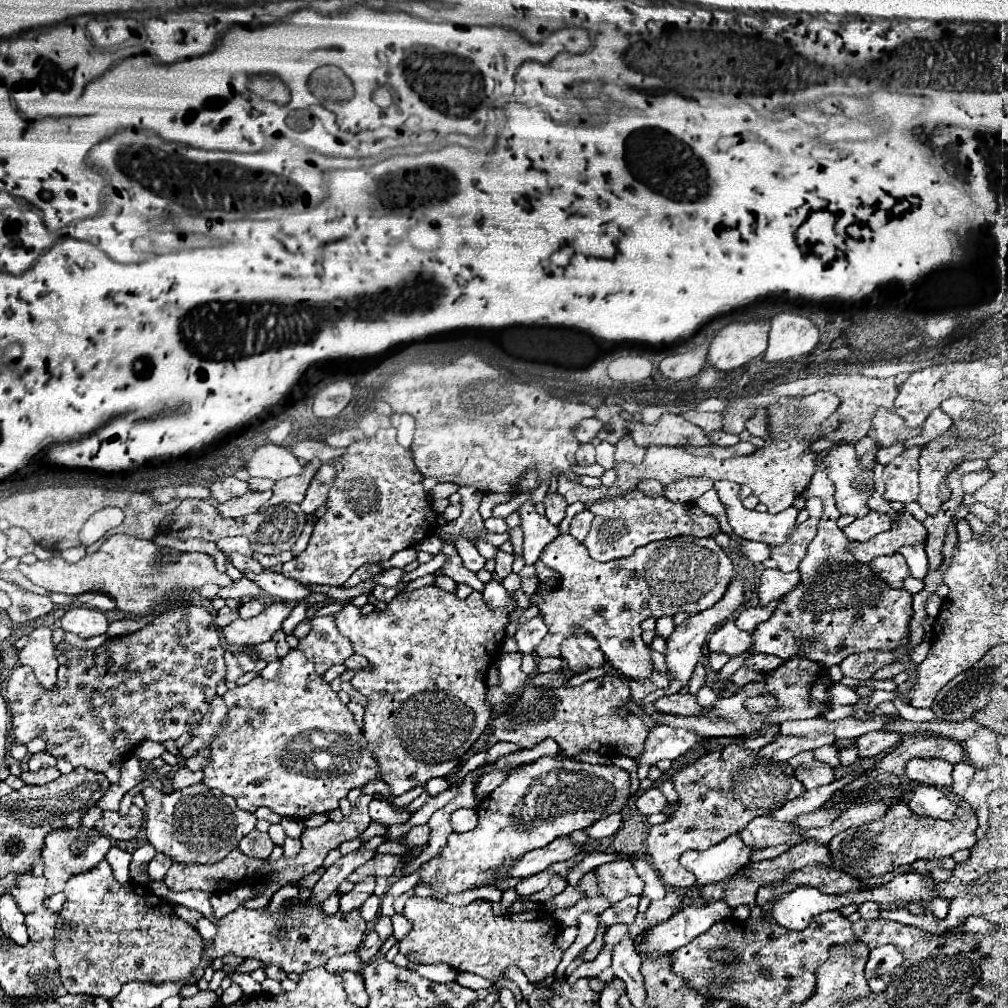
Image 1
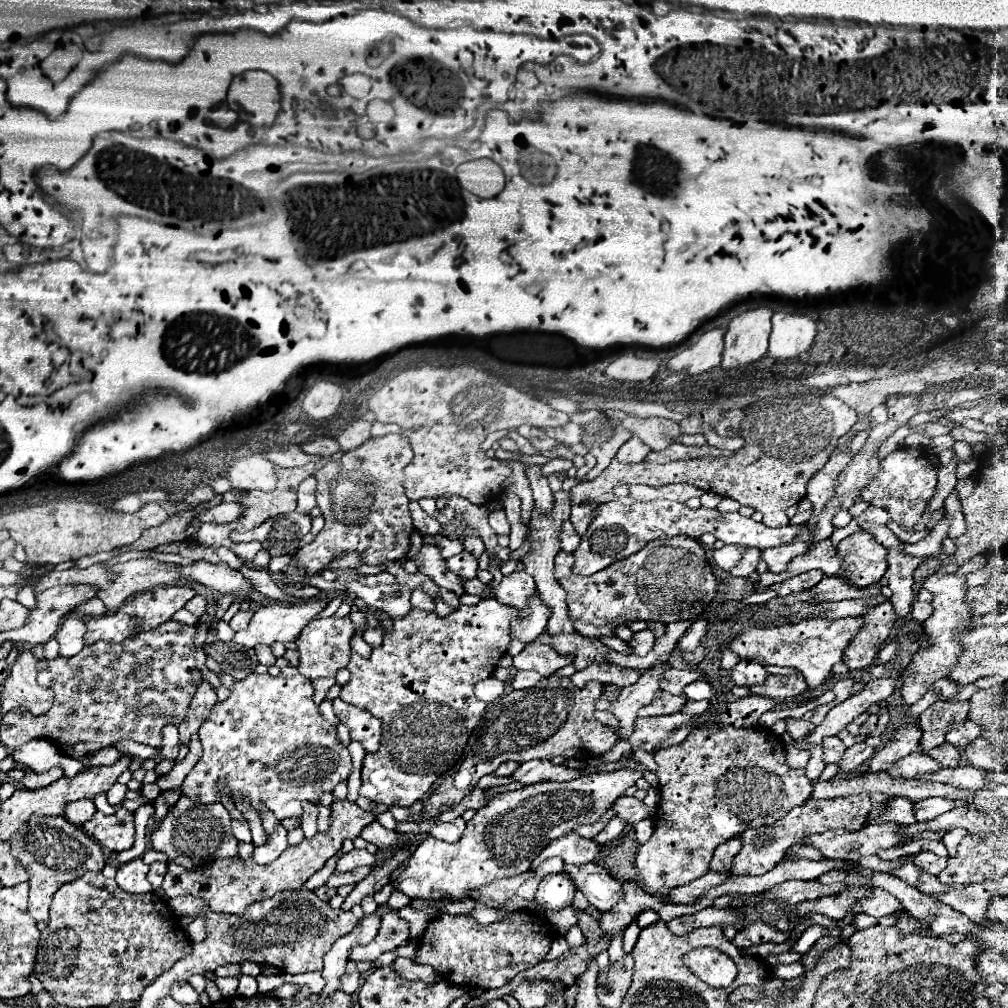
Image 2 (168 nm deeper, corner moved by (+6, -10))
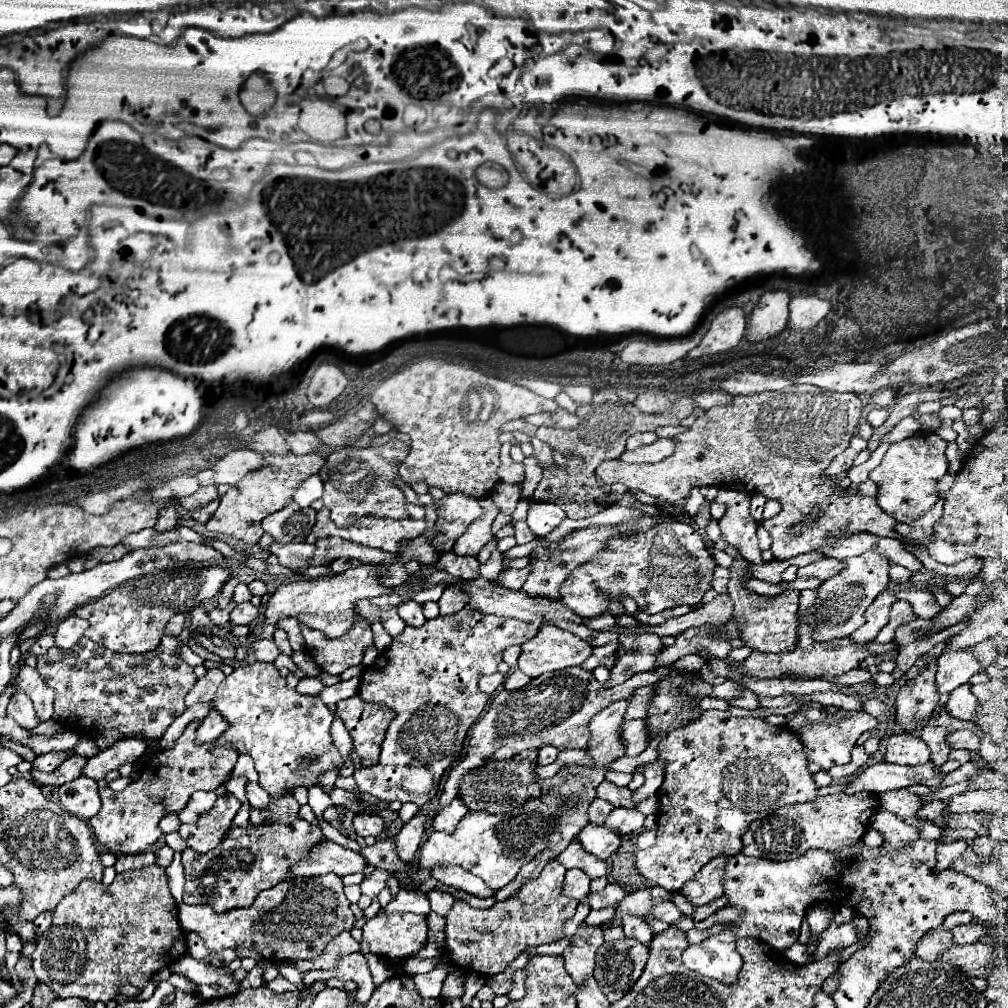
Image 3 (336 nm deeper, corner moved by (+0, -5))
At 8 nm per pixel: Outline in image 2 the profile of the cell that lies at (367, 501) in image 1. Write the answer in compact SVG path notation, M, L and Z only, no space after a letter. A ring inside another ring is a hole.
M384 435L384 437L368 439L358 449L344 453L338 461L330 461L314 473L318 481L316 501L326 525L310 545L302 547L296 553L298 565L306 567L308 575L318 575L338 553L346 553L346 551L358 551L366 565L398 561L406 555L410 547L410 531L414 525L408 511L410 501L402 487L402 477L404 477L402 469L412 461L412 457L414 455L412 455L410 443L404 435Z

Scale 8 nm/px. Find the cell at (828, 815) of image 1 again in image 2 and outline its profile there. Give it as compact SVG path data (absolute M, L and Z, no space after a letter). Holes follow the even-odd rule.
M848 795L848 797L834 797L834 799L808 799L802 807L792 809L786 817L774 821L766 827L746 829L740 835L742 851L732 859L732 873L734 875L762 875L774 869L782 859L786 849L794 845L804 845L804 839L814 833L824 833L828 829L848 829L858 831L866 825L866 817L870 813L870 795Z

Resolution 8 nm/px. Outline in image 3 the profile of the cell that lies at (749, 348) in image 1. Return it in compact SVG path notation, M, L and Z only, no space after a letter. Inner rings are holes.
M766 292L746 320L744 338L748 342L764 342L780 334L786 328L788 302L790 302L788 292Z

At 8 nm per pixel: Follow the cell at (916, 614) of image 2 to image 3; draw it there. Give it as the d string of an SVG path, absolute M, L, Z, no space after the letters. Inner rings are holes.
M946 650L944 654L940 654L938 662L938 672L936 672L936 684L938 690L944 692L952 692L958 686L966 684L974 674L978 674L982 670L980 660L968 650Z

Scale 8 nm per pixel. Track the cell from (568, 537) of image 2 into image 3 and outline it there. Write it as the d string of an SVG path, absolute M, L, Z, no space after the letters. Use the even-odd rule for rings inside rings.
M538 502L528 508L526 522L536 536L548 536L564 518L566 518L566 512L560 506Z

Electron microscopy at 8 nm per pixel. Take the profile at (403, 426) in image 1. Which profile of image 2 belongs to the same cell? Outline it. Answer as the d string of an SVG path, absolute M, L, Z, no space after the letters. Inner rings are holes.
M378 421L372 425L372 437L380 437L380 435L388 435L388 433L402 433L402 429L398 425L384 425Z

